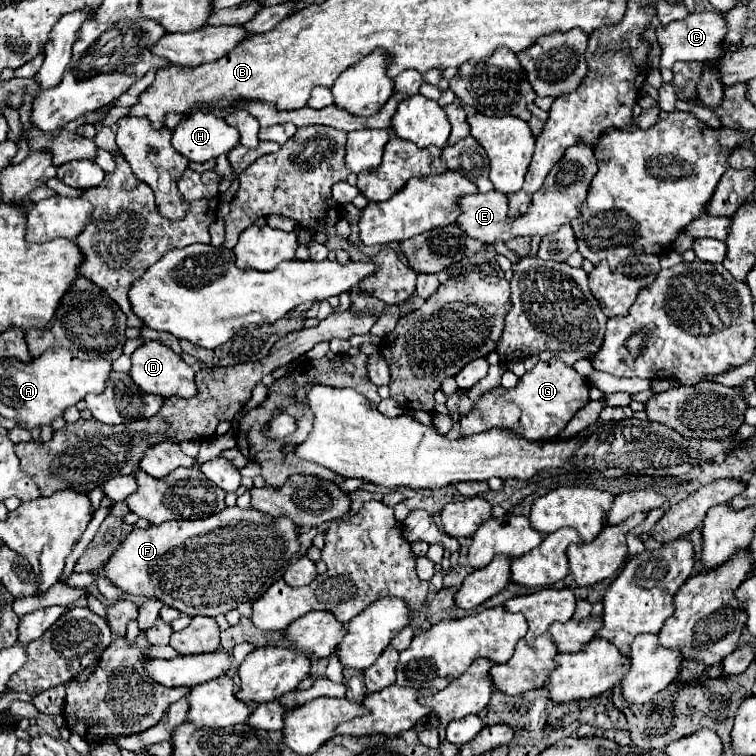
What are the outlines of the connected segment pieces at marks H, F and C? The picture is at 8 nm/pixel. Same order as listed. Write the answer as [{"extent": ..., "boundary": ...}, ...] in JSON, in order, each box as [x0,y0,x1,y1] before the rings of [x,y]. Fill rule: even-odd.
[{"extent":[172,112,238,162],"boundary":[[[192,112],[172,136],[172,146],[190,162],[206,162],[228,154],[238,144],[238,130],[212,112]]]},{"extent":[104,508,300,616],"boundary":[[[224,508],[202,520],[172,520],[146,530],[132,530],[114,556],[104,564],[106,576],[124,592],[158,598],[164,604],[194,616],[226,614],[242,602],[252,602],[270,578],[282,576],[300,550],[298,526],[286,516],[268,516],[256,508]]]},{"extent":[656,12,726,68],"boundary":[[[694,12],[694,14],[688,14],[684,20],[676,20],[666,26],[658,24],[656,38],[662,50],[660,66],[672,68],[672,64],[678,60],[698,60],[698,62],[714,60],[722,54],[722,36],[724,34],[726,34],[726,24],[722,20],[722,14],[718,12],[700,12],[700,14]]]}]

